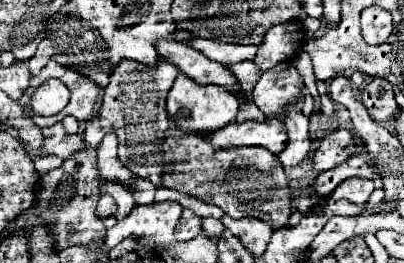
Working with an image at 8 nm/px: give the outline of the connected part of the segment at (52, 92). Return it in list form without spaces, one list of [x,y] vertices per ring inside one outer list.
[[[56,78],[46,80],[42,86],[38,86],[30,98],[30,108],[34,114],[40,116],[54,116],[58,114],[70,100],[70,92],[62,82]]]

